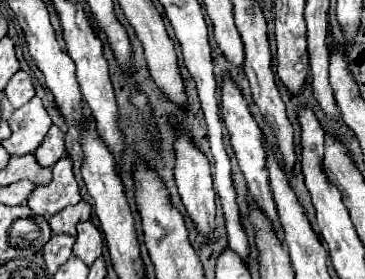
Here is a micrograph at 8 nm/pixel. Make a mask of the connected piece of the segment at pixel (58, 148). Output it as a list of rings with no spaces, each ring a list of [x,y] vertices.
[[[51,125],[51,129],[47,131],[47,137],[43,139],[43,143],[35,149],[35,157],[39,161],[39,165],[43,167],[51,167],[55,165],[65,153],[65,143],[63,143],[63,133],[59,131],[57,125]]]

